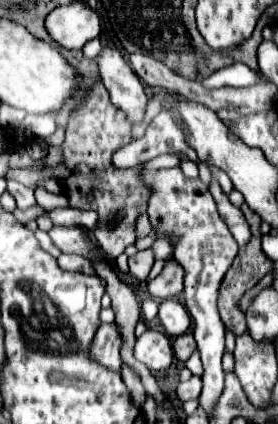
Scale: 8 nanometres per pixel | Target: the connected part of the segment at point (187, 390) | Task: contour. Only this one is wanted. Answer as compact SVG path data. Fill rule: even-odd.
M191 376L191 380L187 382L179 382L177 390L175 390L175 396L179 400L191 400L191 398L199 398L201 394L201 376Z

